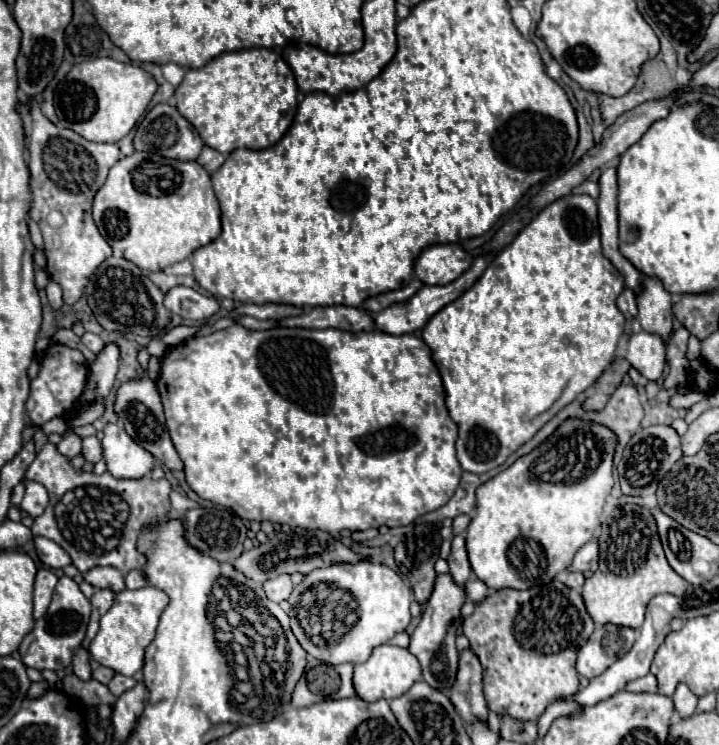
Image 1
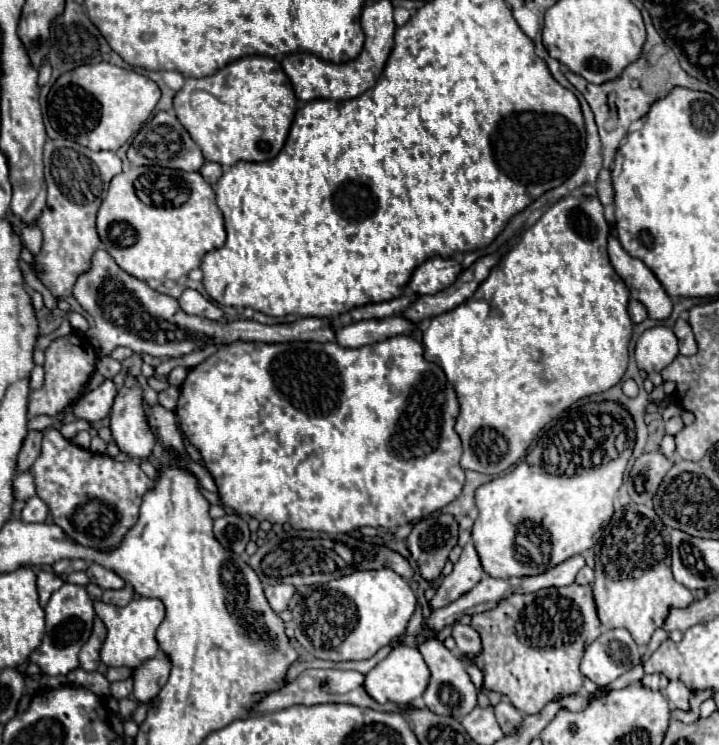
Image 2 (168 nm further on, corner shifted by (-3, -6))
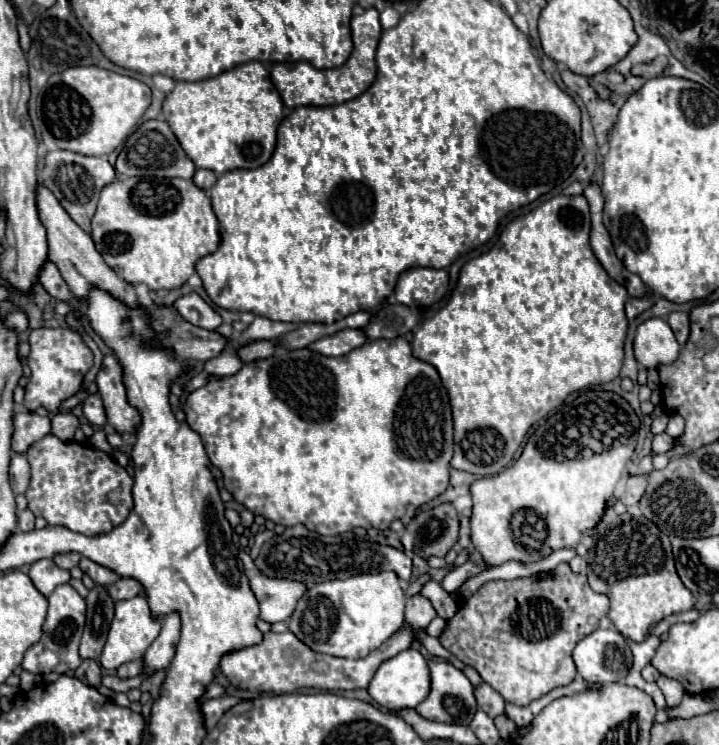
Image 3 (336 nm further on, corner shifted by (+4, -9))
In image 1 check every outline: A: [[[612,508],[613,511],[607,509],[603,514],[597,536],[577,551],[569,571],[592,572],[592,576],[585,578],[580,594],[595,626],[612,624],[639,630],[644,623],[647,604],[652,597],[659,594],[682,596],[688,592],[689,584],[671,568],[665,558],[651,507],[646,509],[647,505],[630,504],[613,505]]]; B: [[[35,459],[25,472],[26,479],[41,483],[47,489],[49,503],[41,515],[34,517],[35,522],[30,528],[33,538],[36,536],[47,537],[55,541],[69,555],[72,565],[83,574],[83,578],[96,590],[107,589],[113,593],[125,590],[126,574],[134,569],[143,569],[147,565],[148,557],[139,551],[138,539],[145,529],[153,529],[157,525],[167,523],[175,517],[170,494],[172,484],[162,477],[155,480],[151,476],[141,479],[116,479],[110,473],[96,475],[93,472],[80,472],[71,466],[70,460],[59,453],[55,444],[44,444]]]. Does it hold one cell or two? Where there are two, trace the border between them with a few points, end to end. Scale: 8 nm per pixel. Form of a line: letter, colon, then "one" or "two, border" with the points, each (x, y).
A: two, border (597, 536), (598, 566), (594, 572)
B: two, border (83, 574), (90, 568), (102, 565), (113, 566), (125, 574)

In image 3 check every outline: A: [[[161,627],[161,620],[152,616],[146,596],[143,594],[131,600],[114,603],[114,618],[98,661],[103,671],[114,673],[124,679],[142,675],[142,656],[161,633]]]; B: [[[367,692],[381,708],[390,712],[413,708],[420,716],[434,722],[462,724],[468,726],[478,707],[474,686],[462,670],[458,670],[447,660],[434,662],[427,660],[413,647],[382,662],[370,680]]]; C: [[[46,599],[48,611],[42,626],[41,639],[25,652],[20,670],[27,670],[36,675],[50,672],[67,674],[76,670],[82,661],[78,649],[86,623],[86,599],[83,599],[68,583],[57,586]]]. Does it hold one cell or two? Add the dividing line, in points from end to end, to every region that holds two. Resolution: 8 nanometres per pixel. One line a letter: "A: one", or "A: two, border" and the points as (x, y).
A: two, border (141, 659), (133, 659), (123, 663), (114, 673)
B: two, border (428, 661), (429, 690), (426, 696), (413, 708)
C: one

